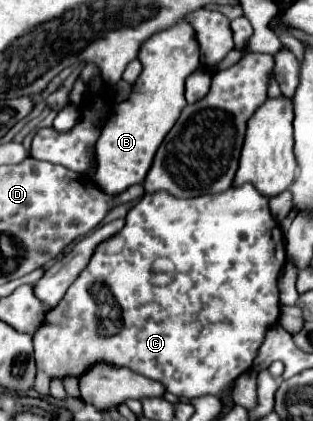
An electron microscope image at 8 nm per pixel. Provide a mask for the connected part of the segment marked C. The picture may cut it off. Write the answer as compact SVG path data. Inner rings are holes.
M244 183L242 187L230 187L222 193L210 193L210 195L200 195L200 197L192 197L192 199L178 199L174 195L170 195L168 191L154 191L154 193L146 193L126 215L126 225L124 229L106 239L106 243L98 245L98 249L94 251L86 271L82 271L82 275L70 285L70 289L66 291L62 303L48 311L46 323L36 331L34 335L34 357L36 357L36 365L40 369L44 369L50 377L64 377L64 375L76 375L80 377L92 363L96 361L110 361L114 365L124 365L130 367L136 373L146 375L148 379L156 379L160 381L166 391L174 393L176 397L202 397L202 395L222 395L222 391L226 389L226 383L234 383L234 379L238 375L242 375L244 371L250 369L250 363L258 351L258 343L262 343L262 331L266 331L266 327L270 327L270 323L276 323L278 315L280 315L280 307L278 307L278 277L282 267L286 265L286 247L284 247L284 233L280 229L280 225L274 221L274 217L270 215L268 209L268 199L256 191L256 187L252 183ZM158 257L168 257L174 265L176 265L176 279L170 285L164 287L156 287L150 281L150 265L154 259ZM98 289L108 295L112 299L110 305L98 303Z

